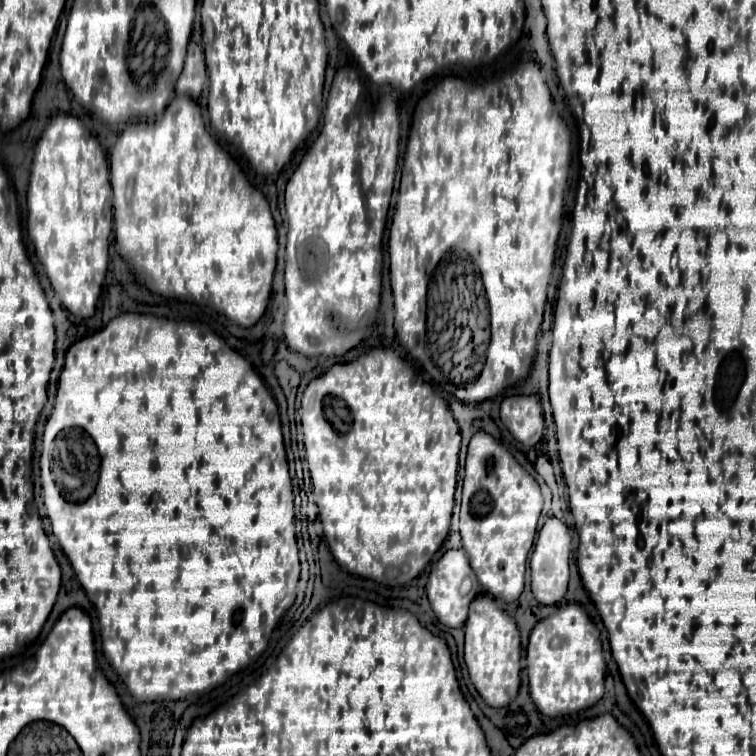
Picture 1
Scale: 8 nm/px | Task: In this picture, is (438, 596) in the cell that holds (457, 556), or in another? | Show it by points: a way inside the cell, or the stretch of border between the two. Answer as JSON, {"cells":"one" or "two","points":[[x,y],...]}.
{"cells":"one","points":[[447,601]]}

